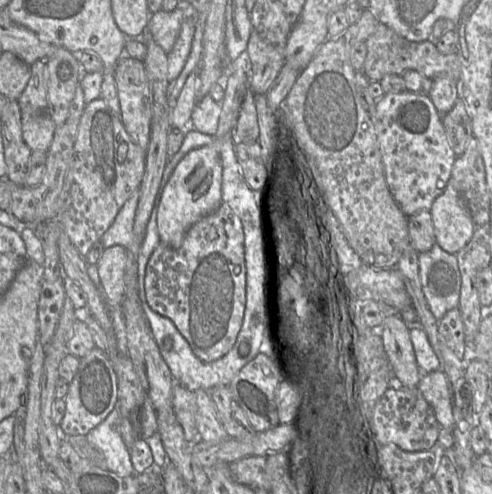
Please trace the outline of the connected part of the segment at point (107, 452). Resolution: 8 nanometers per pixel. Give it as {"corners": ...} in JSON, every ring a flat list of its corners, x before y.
{"corners":[[117,407,92,429,86,440,99,449,105,459,105,469,120,477,129,477,134,474,128,448,119,431,120,409]]}

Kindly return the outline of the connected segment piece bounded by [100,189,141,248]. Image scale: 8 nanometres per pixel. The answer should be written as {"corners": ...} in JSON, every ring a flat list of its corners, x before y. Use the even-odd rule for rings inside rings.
{"corners":[[138,189,122,206,114,222,100,239,100,244,103,247,121,245,127,248,130,246,133,239,134,220,140,196,141,192]]}

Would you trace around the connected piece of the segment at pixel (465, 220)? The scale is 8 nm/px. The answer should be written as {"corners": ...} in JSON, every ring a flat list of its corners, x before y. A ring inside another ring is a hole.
{"corners":[[452,185,433,202,429,210,436,244,450,254,456,254,471,239,474,222,460,194]]}

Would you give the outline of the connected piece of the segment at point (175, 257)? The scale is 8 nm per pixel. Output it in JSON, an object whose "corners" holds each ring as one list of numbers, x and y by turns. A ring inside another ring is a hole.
{"corners":[[224,202,194,223,178,248,160,243,148,259,144,276,148,306,174,323,203,362,215,361,233,347,244,316,245,286,243,227]]}

